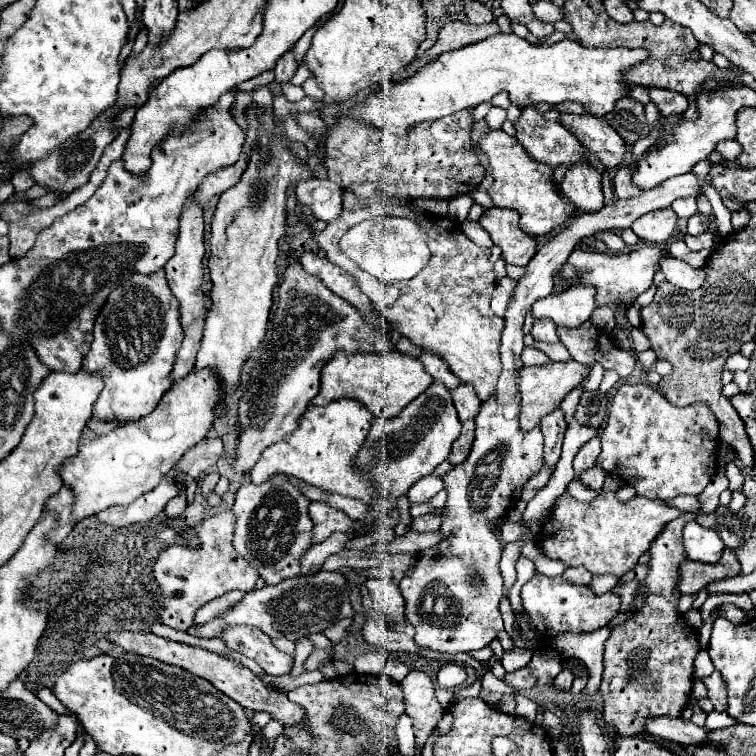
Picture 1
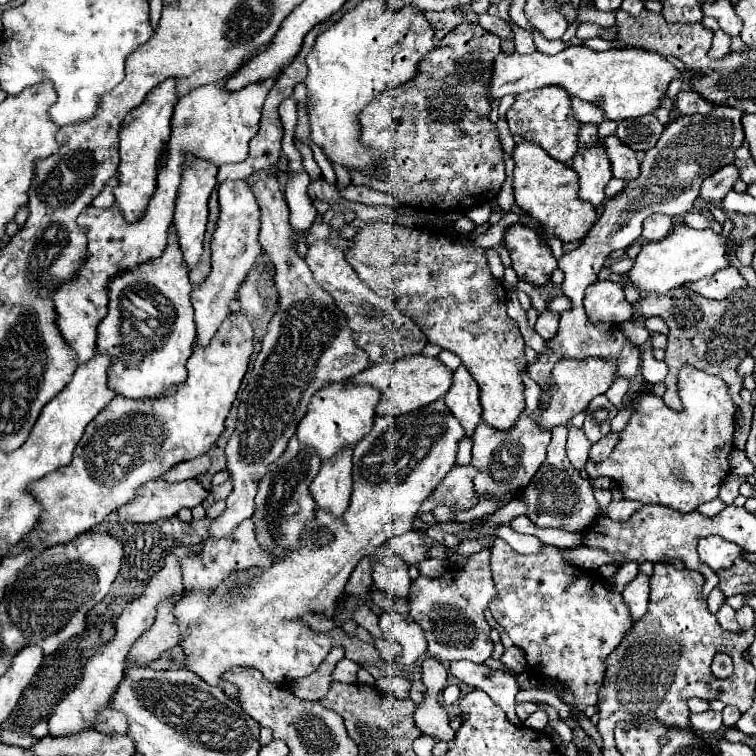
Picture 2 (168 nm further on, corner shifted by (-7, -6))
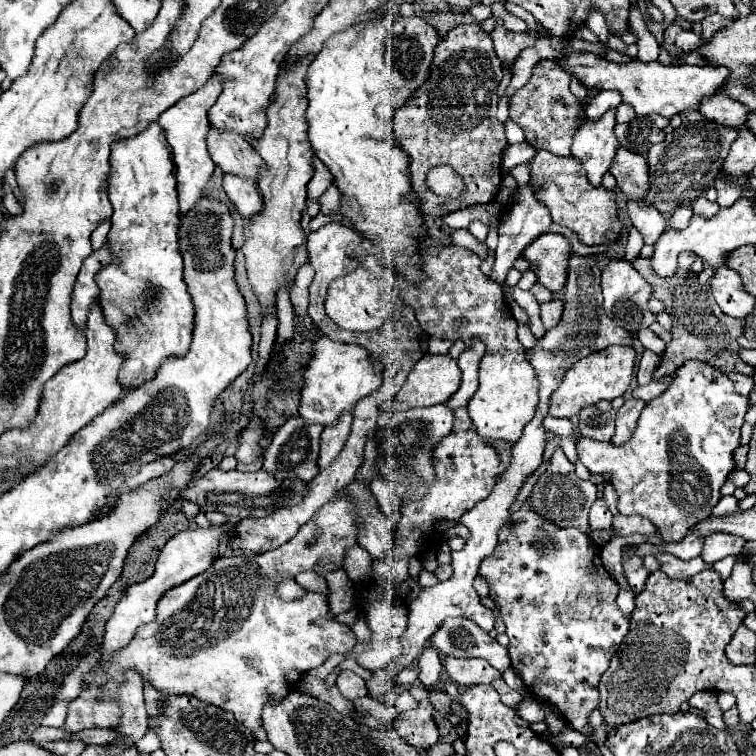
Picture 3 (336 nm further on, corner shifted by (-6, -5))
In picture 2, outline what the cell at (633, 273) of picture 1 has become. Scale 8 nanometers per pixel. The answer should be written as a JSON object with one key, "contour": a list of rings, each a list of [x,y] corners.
{"contour":[[[674,224],[672,234],[660,242],[648,242],[642,246],[642,252],[636,258],[634,268],[628,272],[630,284],[634,284],[640,292],[660,292],[666,294],[672,288],[684,286],[686,282],[698,282],[700,278],[708,278],[718,270],[730,266],[728,256],[736,248],[736,242],[718,234],[712,228],[690,228],[686,224]]]}

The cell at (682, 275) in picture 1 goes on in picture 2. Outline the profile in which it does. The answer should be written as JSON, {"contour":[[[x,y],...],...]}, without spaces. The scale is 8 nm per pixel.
{"contour":[[[730,266],[726,270],[720,270],[716,272],[712,278],[704,278],[704,280],[698,280],[698,282],[692,282],[692,284],[686,284],[690,290],[706,296],[706,298],[714,298],[714,300],[724,300],[728,298],[734,290],[742,290],[746,288],[746,280],[740,276],[740,272]]]}

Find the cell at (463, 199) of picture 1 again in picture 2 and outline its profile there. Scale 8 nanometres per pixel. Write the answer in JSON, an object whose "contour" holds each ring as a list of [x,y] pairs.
{"contour":[[[482,204],[482,206],[476,206],[476,208],[470,208],[468,210],[468,218],[476,224],[476,226],[482,226],[482,224],[486,224],[488,220],[490,220],[490,206],[488,204]]]}

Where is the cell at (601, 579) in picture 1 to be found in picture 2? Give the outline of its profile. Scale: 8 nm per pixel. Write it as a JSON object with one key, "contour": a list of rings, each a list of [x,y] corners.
{"contour":[[[627,562],[619,568],[610,582],[606,582],[606,586],[616,592],[622,593],[626,584],[632,581],[637,576],[638,572],[639,565],[636,562]]]}

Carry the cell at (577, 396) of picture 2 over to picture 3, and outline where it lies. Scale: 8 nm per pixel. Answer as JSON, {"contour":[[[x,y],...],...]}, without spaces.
{"contour":[[[607,347],[599,353],[591,353],[589,357],[579,359],[565,375],[559,389],[551,395],[549,415],[551,417],[575,417],[583,407],[593,405],[601,399],[613,401],[615,397],[625,395],[629,389],[635,367],[635,351],[633,347]]]}

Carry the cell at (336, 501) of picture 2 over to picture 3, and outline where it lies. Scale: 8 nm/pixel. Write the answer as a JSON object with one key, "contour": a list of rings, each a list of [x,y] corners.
{"contour":[[[339,417],[339,425],[333,425],[331,429],[323,429],[321,453],[319,453],[319,463],[317,463],[321,471],[325,467],[329,467],[341,453],[347,437],[351,433],[351,421],[353,421],[353,417]]]}

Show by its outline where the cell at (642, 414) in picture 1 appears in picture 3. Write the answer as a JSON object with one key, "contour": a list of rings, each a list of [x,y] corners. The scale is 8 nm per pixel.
{"contour":[[[689,359],[675,371],[675,377],[667,391],[643,407],[637,429],[627,443],[615,447],[611,443],[581,437],[577,441],[579,461],[591,473],[611,475],[611,485],[619,495],[617,509],[621,515],[643,515],[651,519],[651,523],[657,527],[659,535],[663,535],[665,541],[681,541],[687,535],[687,529],[695,525],[695,521],[707,519],[711,515],[711,509],[721,499],[719,489],[735,467],[733,451],[741,445],[739,431],[747,407],[747,397],[735,393],[727,375],[719,373],[715,367],[703,361]]]}

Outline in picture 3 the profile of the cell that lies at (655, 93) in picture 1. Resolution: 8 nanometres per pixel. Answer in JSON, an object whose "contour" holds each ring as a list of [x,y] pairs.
{"contour":[[[717,93],[713,97],[703,97],[703,101],[699,101],[699,113],[705,119],[713,119],[713,121],[719,121],[725,125],[741,127],[747,121],[749,109],[745,105],[741,105],[739,101],[733,101],[727,95]]]}

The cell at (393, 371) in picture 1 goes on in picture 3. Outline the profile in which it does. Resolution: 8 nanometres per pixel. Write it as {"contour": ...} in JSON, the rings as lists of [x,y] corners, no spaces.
{"contour":[[[427,353],[411,369],[401,391],[391,401],[381,405],[381,411],[407,411],[415,407],[431,407],[437,403],[445,403],[457,391],[459,381],[461,381],[461,371],[455,359],[451,359],[449,355],[429,355]]]}

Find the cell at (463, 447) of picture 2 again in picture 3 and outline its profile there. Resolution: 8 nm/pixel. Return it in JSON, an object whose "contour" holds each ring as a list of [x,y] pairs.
{"contour":[[[467,407],[457,409],[453,415],[455,415],[455,423],[453,423],[455,433],[463,433],[463,431],[469,431],[473,427],[473,421],[471,421],[471,417],[467,413]]]}

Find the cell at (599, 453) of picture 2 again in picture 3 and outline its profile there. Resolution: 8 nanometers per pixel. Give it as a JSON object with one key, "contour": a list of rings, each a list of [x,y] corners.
{"contour":[[[631,397],[625,399],[623,407],[617,411],[617,421],[615,421],[615,435],[611,437],[611,443],[613,445],[623,445],[625,441],[631,439],[633,431],[635,431],[635,425],[637,425],[637,419],[639,419],[639,413],[641,413],[641,407],[645,403],[643,401],[635,401]]]}

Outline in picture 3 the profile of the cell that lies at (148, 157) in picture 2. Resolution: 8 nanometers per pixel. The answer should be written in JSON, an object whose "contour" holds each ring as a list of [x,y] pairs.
{"contour":[[[151,121],[147,129],[129,139],[115,141],[111,149],[111,175],[109,175],[109,201],[113,205],[109,245],[115,251],[115,261],[97,273],[97,285],[101,289],[99,305],[107,325],[117,333],[115,349],[125,357],[119,369],[119,385],[141,387],[155,379],[159,367],[169,357],[183,357],[191,345],[195,307],[187,285],[183,281],[183,259],[179,253],[179,203],[177,203],[175,167],[171,161],[171,147],[165,141],[165,131],[157,121]]]}

